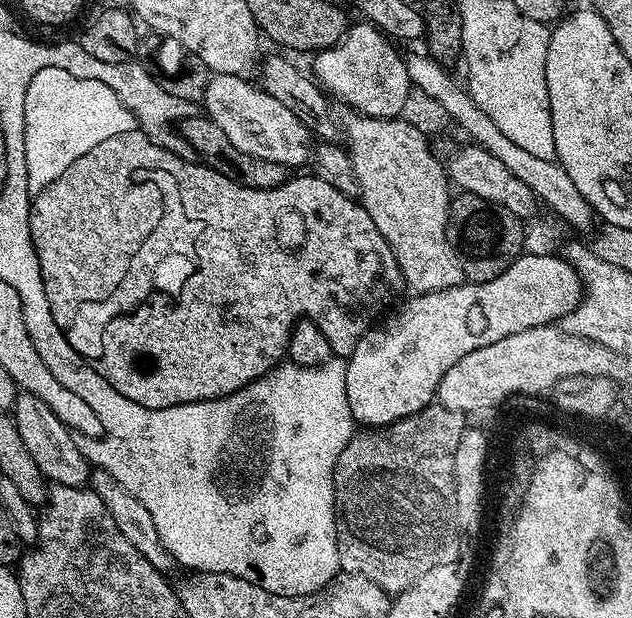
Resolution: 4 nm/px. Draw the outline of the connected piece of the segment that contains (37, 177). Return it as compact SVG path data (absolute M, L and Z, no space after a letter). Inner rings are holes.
M50 68L50 72L42 72L42 76L36 76L38 80L34 80L34 84L28 84L30 96L24 96L26 106L24 151L28 162L28 182L30 191L33 193L30 201L32 246L40 262L40 270L48 289L48 299L53 307L54 316L62 328L66 329L69 344L82 356L90 354L90 356L104 358L102 362L106 366L102 366L102 370L106 370L106 376L118 386L118 392L124 394L124 398L145 408L175 408L188 402L224 398L248 386L254 380L267 376L272 369L283 363L294 324L303 318L316 318L320 330L331 344L333 355L338 358L348 358L352 350L356 350L356 342L360 342L363 334L383 315L381 312L385 310L386 304L393 305L403 295L401 292L404 292L404 281L400 266L396 262L396 254L392 254L392 246L384 242L384 234L376 230L376 222L368 218L368 210L364 210L355 197L340 194L340 190L328 186L324 178L313 174L307 174L307 176L294 174L280 186L268 190L256 190L224 178L224 174L207 168L201 162L186 160L170 152L161 146L159 141L152 140L149 136L130 136L130 140L106 140L106 136L137 128L139 126L137 118L130 113L127 106L124 106L120 98L111 95L111 91L107 91L107 84L104 82L90 84L90 79L66 76L66 74L67 72L54 72L54 68ZM179 206L188 210L184 210L182 214L170 212L170 214L164 214L160 220L152 220L157 212L162 212L162 208ZM202 207L218 208L218 228L214 228L214 240L210 240L210 244L230 244L230 264L218 264L218 260L214 260L214 264L206 264L206 276L192 276L194 238L202 230L200 222L202 216L206 216ZM238 240L246 240L246 248L242 248L242 252L238 252ZM103 280L118 281L114 284L115 289L110 288L104 292ZM132 360L136 360L136 368L130 364Z

